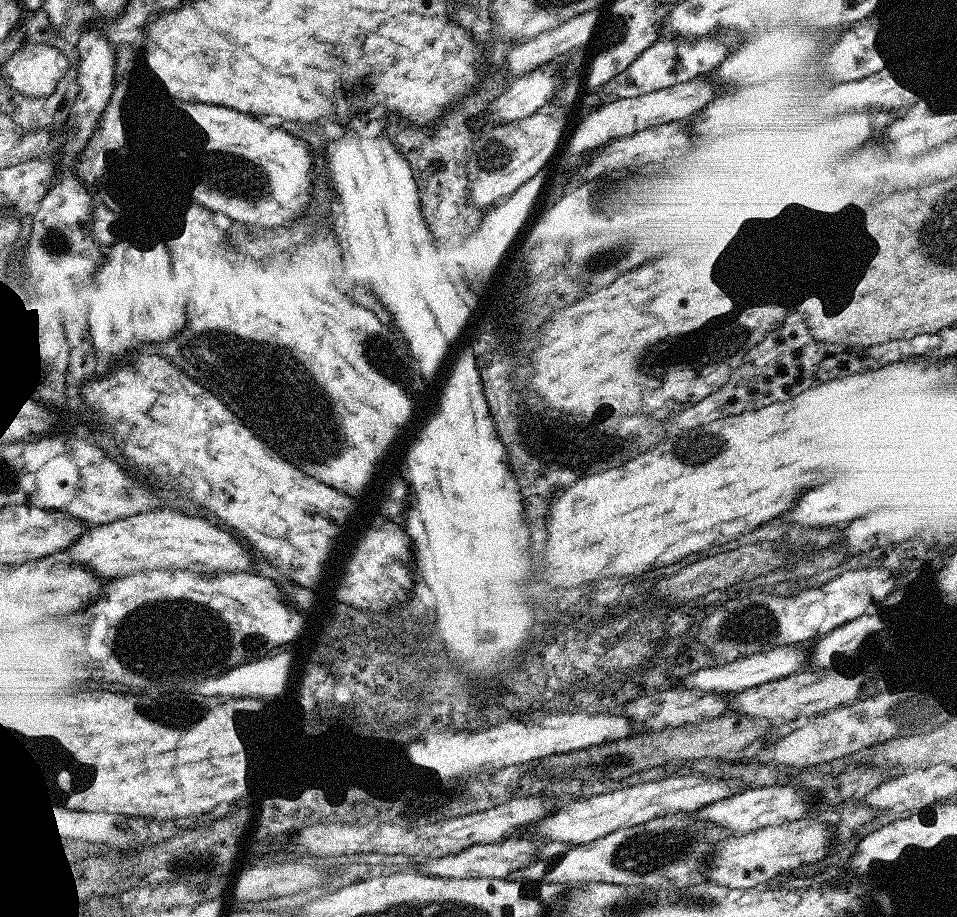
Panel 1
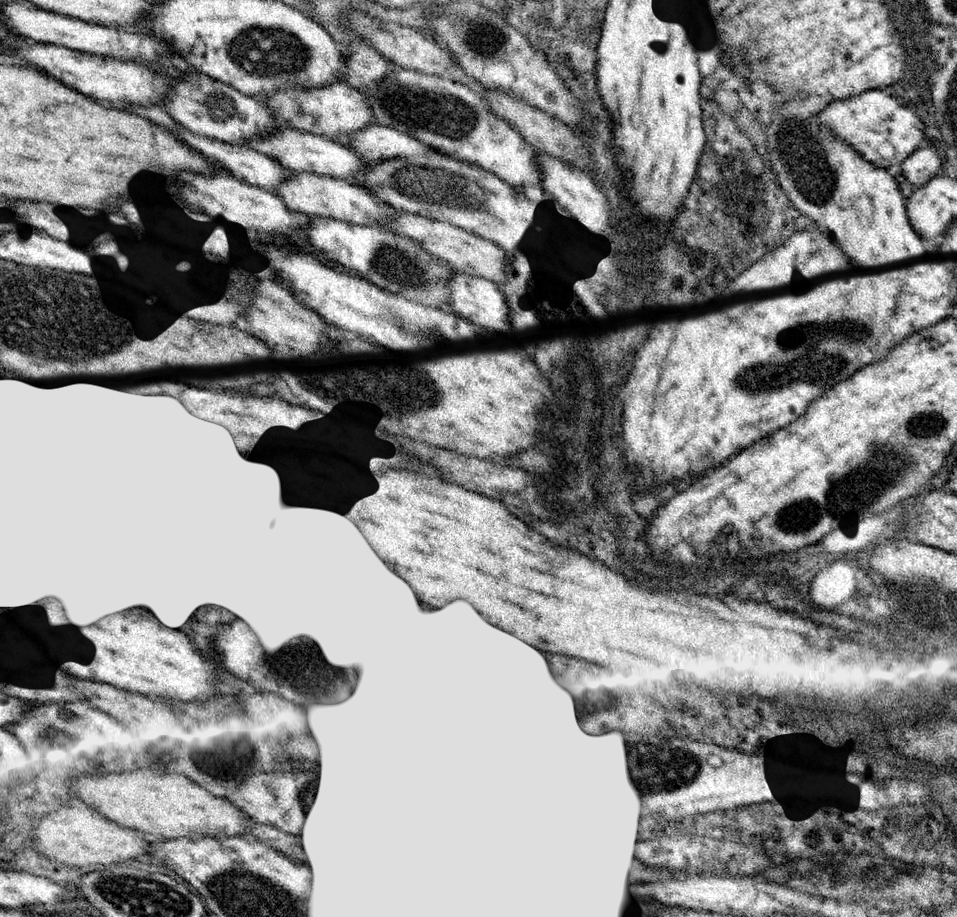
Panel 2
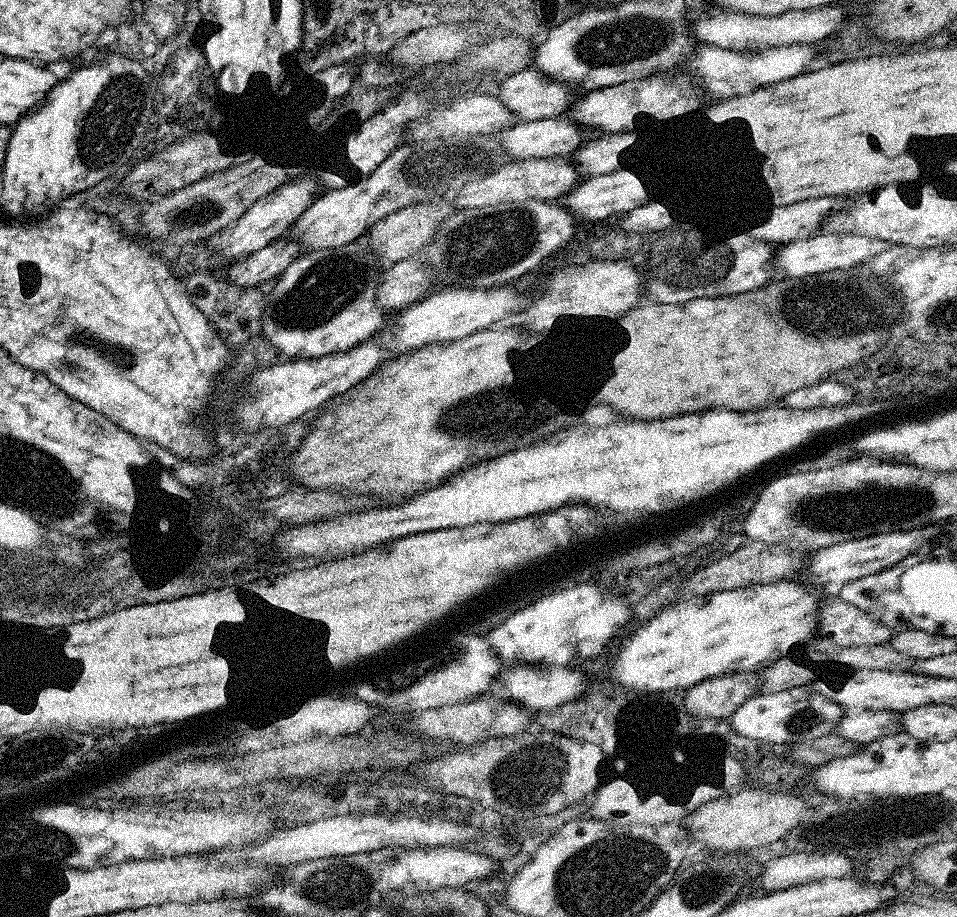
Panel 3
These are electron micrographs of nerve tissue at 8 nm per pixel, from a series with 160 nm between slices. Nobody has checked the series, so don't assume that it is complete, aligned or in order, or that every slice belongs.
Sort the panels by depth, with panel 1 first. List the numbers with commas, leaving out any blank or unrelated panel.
1, 2, 3

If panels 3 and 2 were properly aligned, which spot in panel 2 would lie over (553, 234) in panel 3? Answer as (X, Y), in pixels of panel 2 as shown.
(359, 264)

